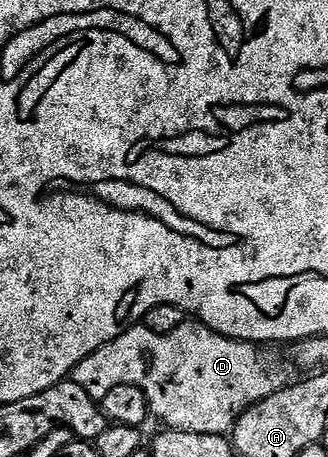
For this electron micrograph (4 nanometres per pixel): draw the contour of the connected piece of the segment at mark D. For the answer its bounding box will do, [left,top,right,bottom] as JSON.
[72,320,292,435]

